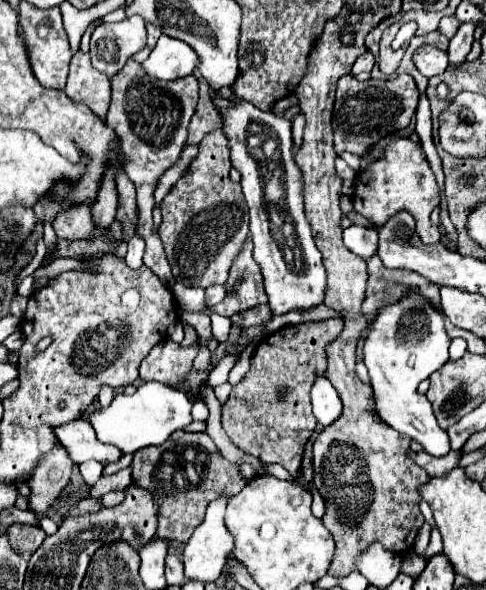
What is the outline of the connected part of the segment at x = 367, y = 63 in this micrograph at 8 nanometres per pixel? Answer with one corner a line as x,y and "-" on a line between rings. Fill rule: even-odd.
367,51
365,55
361,55
357,61
355,61
355,65
353,65
353,75
357,75
357,73
363,73
363,71
371,71
373,69
373,65
375,65
375,57

